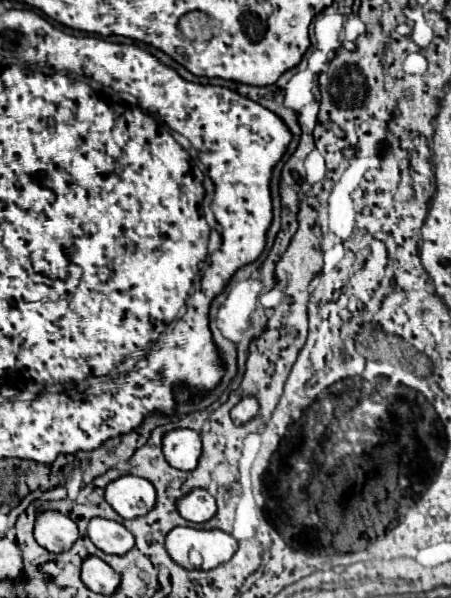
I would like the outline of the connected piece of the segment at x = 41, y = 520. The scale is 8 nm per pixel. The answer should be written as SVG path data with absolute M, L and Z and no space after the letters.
M42 512L34 526L34 538L48 552L66 552L78 538L78 526L60 512Z

